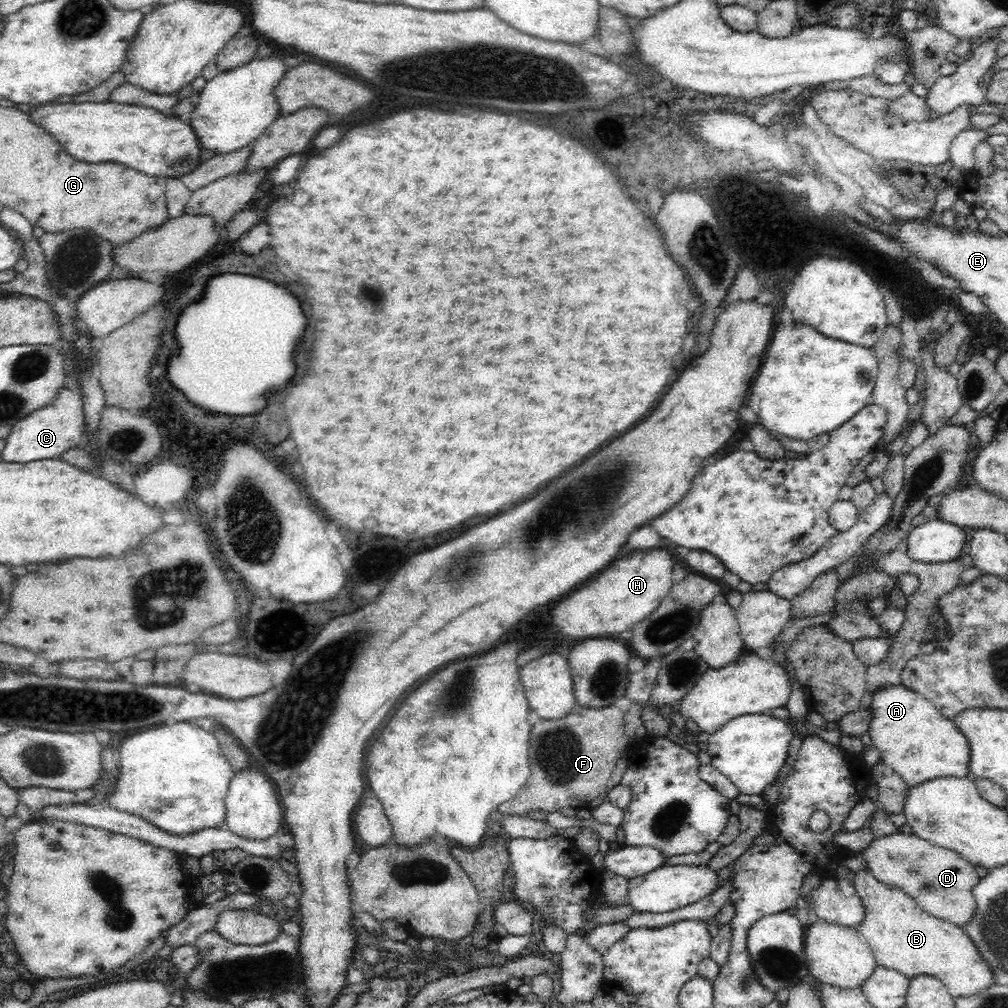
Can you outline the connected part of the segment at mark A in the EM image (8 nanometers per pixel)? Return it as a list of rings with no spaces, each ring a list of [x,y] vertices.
[[[886,684],[872,692],[869,710],[869,736],[873,746],[880,753],[882,761],[888,763],[904,779],[907,785],[917,785],[932,777],[969,775],[969,746],[965,736],[954,724],[953,719],[944,717],[936,705],[927,700],[920,692],[907,688],[904,684]]]

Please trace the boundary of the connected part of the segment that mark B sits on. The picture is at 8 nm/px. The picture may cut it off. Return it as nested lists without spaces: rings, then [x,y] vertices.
[[[866,864],[853,873],[854,876],[848,881],[853,884],[864,907],[864,916],[857,924],[857,931],[868,943],[877,965],[901,972],[908,978],[916,975],[934,976],[944,983],[947,991],[953,997],[975,993],[993,983],[992,973],[988,965],[978,954],[976,947],[962,927],[924,912],[916,900],[904,889],[888,887],[884,882],[876,879]]]

